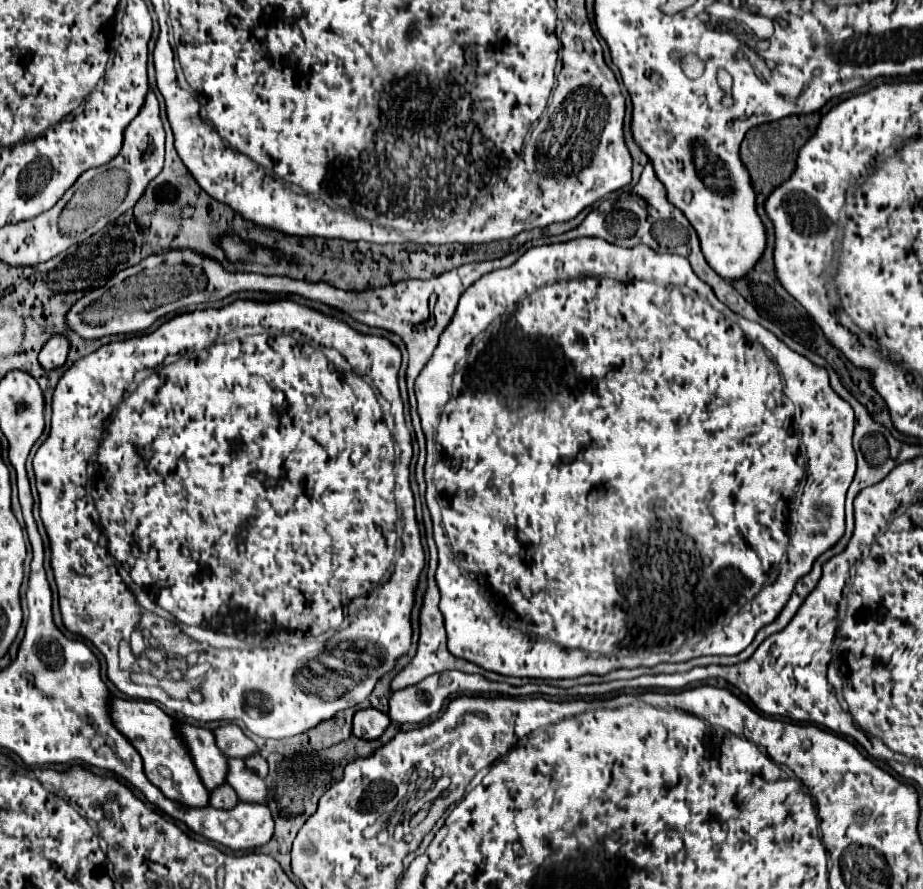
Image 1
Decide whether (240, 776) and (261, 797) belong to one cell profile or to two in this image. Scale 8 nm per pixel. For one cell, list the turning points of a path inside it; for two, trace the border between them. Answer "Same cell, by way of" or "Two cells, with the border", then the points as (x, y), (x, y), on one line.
Same cell, by way of (247, 790)

